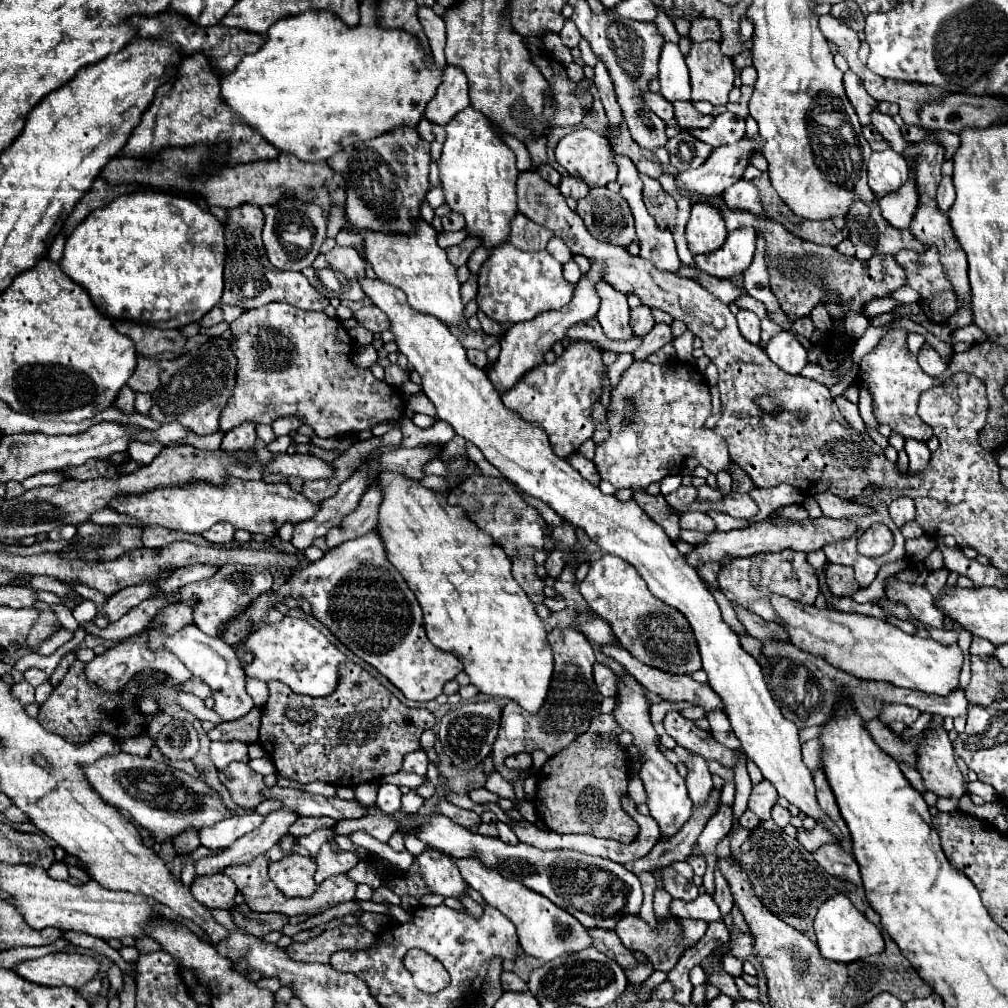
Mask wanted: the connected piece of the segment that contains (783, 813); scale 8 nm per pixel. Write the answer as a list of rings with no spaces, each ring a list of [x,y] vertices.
[[[775,805],[773,809],[771,809],[771,819],[773,821],[777,821],[777,825],[779,827],[785,827],[787,823],[789,823],[789,819],[791,819],[791,813],[785,809],[785,807],[781,807],[781,805]]]

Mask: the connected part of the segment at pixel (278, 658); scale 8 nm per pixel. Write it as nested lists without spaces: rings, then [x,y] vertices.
[[[283,617],[275,625],[261,625],[247,639],[247,649],[255,653],[251,665],[243,669],[247,677],[253,677],[265,683],[281,681],[287,687],[291,687],[295,693],[309,695],[309,697],[325,697],[333,693],[339,681],[337,667],[341,661],[347,659],[313,625],[309,625],[305,619],[295,619],[295,617]]]

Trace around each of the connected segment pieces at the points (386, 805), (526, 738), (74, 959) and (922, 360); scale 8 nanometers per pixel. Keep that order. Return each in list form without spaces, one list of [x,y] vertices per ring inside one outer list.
[[[381,785],[379,793],[377,793],[377,805],[385,813],[395,813],[395,809],[399,809],[399,805],[401,805],[399,787],[397,785]]]
[[[555,627],[555,629],[551,629],[549,635],[547,635],[547,641],[549,641],[551,651],[553,651],[555,669],[553,669],[553,677],[551,677],[551,689],[547,693],[547,701],[543,703],[543,709],[539,709],[537,715],[525,713],[525,733],[517,735],[517,737],[509,737],[507,721],[511,719],[511,715],[517,715],[517,713],[521,715],[521,711],[523,711],[523,709],[519,709],[519,705],[515,705],[515,701],[509,701],[503,709],[499,735],[497,735],[497,741],[493,745],[495,769],[511,783],[519,773],[511,771],[503,765],[507,755],[535,751],[535,749],[543,749],[545,753],[557,753],[557,751],[565,749],[577,735],[585,733],[589,729],[593,717],[601,715],[599,705],[603,701],[603,695],[599,693],[599,689],[593,681],[593,673],[591,673],[593,663],[595,663],[593,647],[587,645],[587,639],[581,633],[577,633],[573,627]]]
[[[51,953],[41,959],[25,961],[17,965],[15,971],[37,985],[67,985],[79,989],[97,975],[99,961],[91,955]]]
[[[923,343],[923,347],[917,353],[917,361],[921,369],[931,377],[941,377],[941,373],[947,369],[947,363],[939,357],[939,353],[929,343]]]

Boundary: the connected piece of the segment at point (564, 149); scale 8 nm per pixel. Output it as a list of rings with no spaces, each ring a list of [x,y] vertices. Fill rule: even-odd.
[[[577,127],[559,141],[555,159],[571,177],[579,177],[589,187],[605,187],[617,179],[617,165],[611,161],[611,153],[607,137]]]

